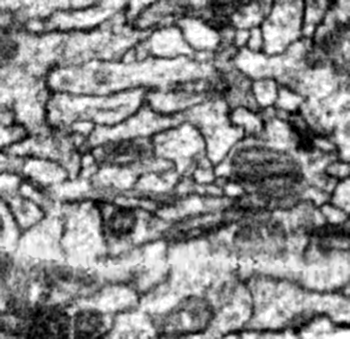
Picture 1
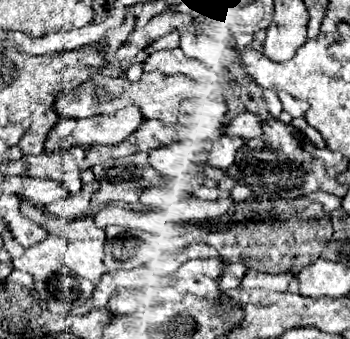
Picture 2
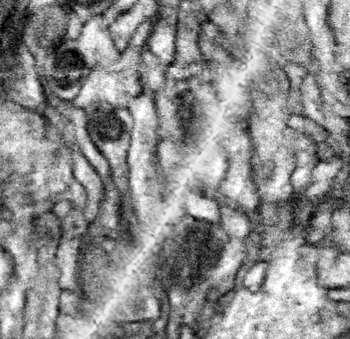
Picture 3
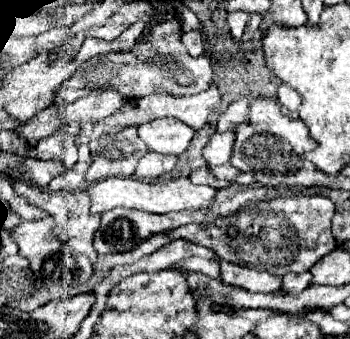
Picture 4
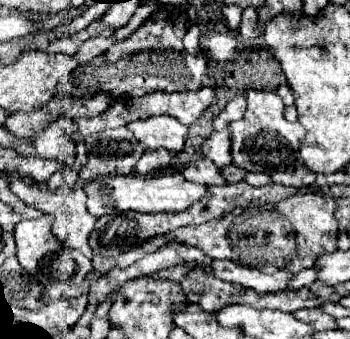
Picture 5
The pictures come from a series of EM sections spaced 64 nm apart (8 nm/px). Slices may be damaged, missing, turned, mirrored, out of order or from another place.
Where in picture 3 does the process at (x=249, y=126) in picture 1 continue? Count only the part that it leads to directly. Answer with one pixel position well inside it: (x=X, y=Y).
(x=236, y=227)

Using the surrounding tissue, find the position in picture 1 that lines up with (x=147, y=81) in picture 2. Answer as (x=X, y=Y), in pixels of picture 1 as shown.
(x=143, y=62)

